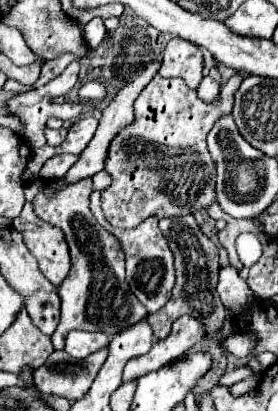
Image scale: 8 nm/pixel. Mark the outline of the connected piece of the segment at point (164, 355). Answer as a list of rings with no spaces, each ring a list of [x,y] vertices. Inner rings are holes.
[[[190,316],[178,318],[174,322],[168,338],[154,342],[154,346],[148,354],[132,358],[126,364],[122,382],[138,380],[140,376],[144,376],[148,372],[154,372],[154,370],[160,370],[162,366],[172,364],[174,360],[182,358],[190,346],[198,344],[204,338],[204,334],[206,334],[206,330],[202,328],[202,324],[196,318],[190,318]]]

